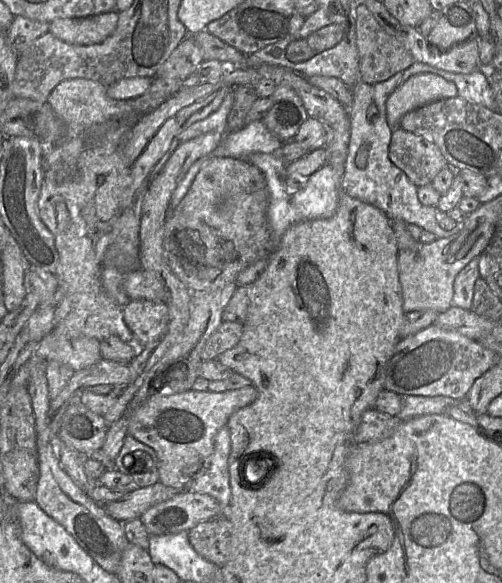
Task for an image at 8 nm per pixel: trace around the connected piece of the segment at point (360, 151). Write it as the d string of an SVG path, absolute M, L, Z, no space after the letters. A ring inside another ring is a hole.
M400 71L386 81L374 85L360 81L353 87L353 103L347 108L351 135L341 189L349 196L382 210L391 221L402 220L433 233L437 239L447 238L455 235L460 225L457 224L450 231L442 229L438 223L437 207L423 205L418 199L418 187L389 159L389 145L393 130L387 121L386 101L401 85L402 75L403 71ZM372 102L377 106L378 113L377 119L370 121L367 118L367 109Z

